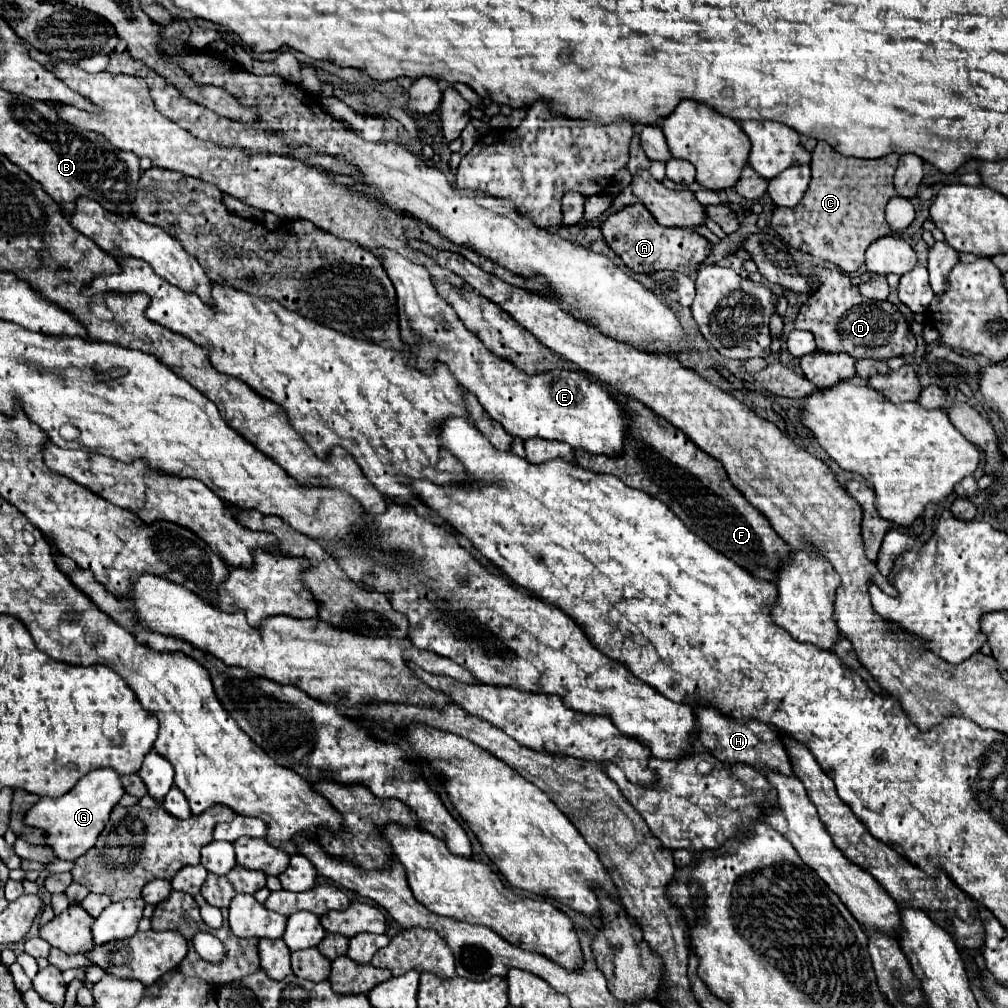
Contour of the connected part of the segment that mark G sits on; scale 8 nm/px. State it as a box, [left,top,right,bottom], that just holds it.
[26,767,124,859]

